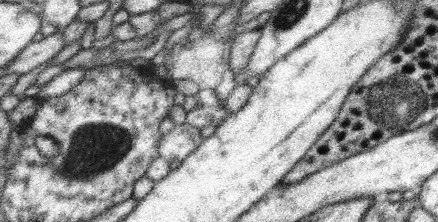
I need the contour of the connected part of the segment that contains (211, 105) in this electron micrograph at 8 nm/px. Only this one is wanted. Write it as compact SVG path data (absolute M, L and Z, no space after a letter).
M212 89L199 90L196 96L198 102L193 109L186 112L184 122L198 130L209 124L217 127L217 124L220 124L229 113L225 103L223 106L219 106L221 101L218 100Z

